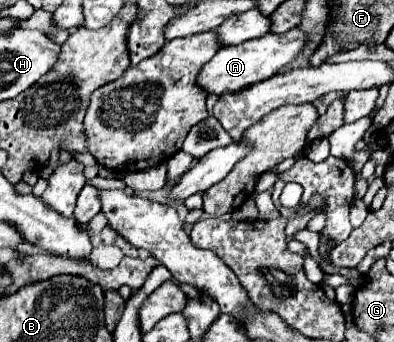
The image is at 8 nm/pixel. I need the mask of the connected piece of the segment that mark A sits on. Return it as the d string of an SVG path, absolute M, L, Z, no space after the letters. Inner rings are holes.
M291 28L285 34L265 34L261 38L253 38L249 42L237 44L237 46L223 46L201 70L199 74L199 84L209 92L209 94L227 94L227 92L237 92L243 90L255 82L267 80L275 76L281 68L289 66L301 52L307 42L307 34L301 28Z

